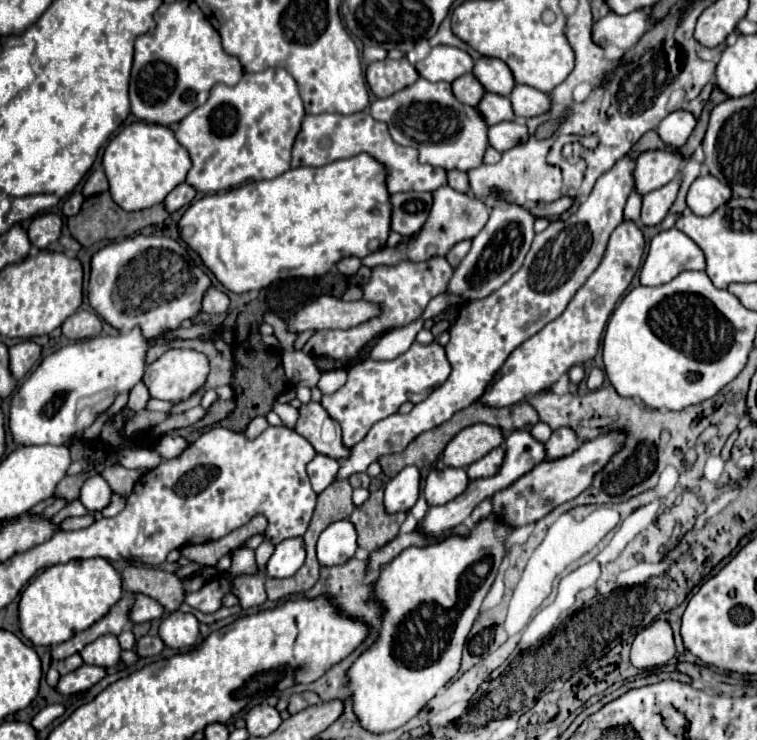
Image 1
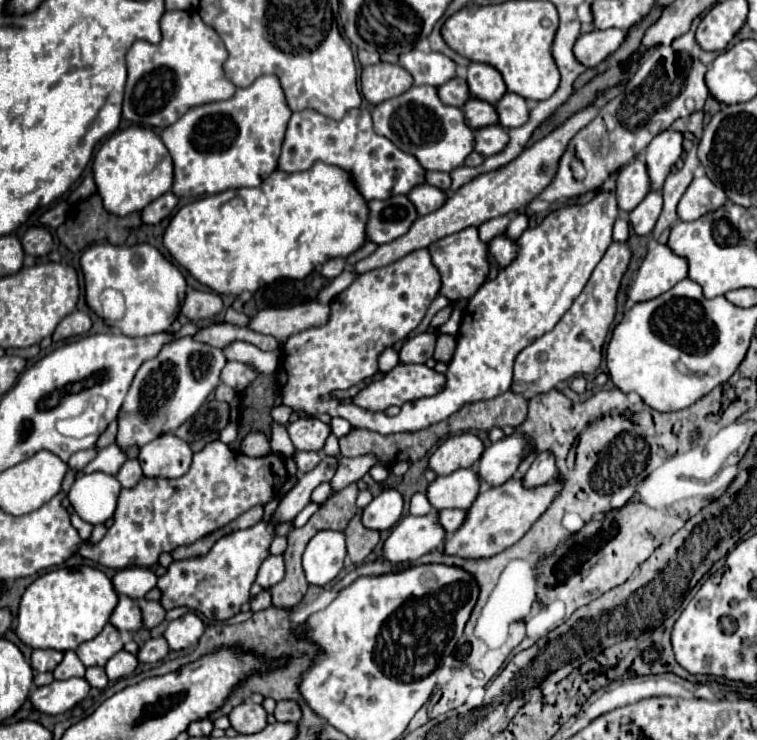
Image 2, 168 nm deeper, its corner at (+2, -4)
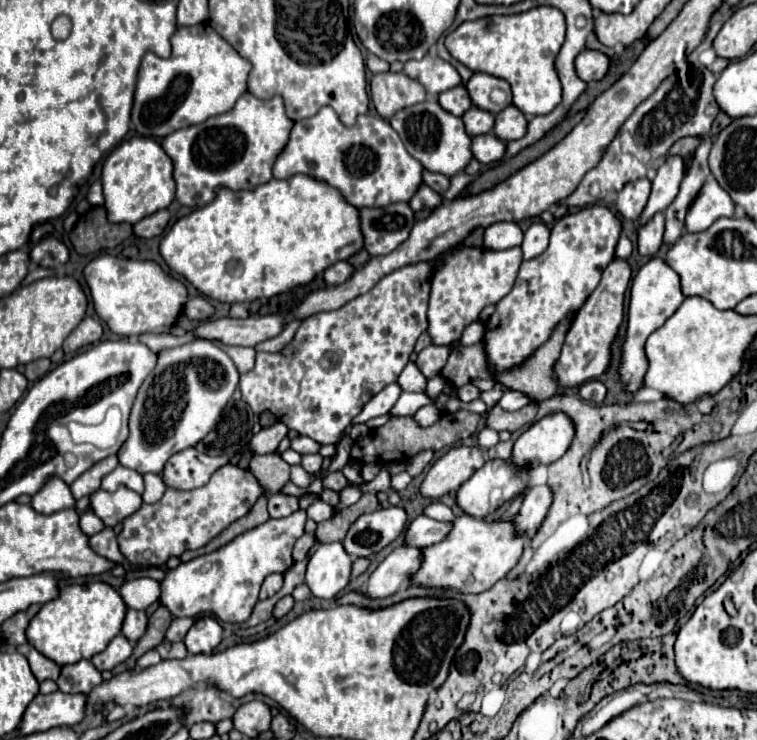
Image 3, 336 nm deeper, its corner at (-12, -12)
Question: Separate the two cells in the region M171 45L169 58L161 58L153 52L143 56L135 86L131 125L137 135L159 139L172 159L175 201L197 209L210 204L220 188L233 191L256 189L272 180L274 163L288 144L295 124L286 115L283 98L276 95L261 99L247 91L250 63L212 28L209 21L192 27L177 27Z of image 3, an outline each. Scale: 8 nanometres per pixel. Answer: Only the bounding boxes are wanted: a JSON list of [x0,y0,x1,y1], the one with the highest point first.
[[131,21,250,139],[161,91,295,209]]

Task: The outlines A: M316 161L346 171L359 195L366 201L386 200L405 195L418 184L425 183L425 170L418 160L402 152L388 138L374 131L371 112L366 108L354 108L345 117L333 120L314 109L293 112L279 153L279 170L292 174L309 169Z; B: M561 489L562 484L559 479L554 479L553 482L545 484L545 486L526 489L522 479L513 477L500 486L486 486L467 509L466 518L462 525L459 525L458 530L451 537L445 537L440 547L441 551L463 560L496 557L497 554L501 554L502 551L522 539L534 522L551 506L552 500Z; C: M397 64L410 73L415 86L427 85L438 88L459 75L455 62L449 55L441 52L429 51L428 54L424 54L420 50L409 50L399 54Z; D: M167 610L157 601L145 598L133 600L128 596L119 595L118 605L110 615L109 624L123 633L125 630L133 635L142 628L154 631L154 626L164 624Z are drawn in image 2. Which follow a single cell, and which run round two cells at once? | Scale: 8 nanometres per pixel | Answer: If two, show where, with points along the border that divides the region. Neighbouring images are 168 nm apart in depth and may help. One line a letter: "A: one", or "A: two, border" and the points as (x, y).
A: one
B: one
C: one
D: two, border (137, 600), (141, 612), (141, 625), (143, 627)

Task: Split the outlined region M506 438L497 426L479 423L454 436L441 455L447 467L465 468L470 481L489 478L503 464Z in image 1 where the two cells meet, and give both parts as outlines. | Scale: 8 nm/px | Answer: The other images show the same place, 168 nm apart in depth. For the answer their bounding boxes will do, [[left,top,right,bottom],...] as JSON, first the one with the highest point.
[[441,423,506,468],[465,447,504,481]]

